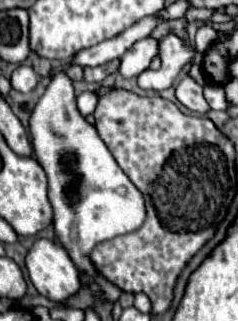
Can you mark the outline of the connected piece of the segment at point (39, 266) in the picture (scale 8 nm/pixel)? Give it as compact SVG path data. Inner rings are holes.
M39 239L27 253L27 271L35 289L55 301L65 303L81 289L79 271L67 251L51 239Z

